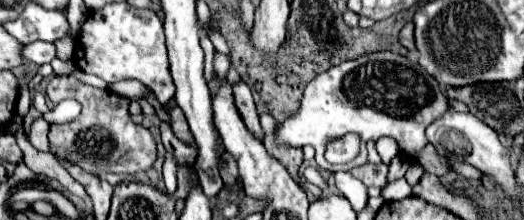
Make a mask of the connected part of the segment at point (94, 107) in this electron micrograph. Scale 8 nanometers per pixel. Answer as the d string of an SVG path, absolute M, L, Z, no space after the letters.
M55 76L47 84L47 96L53 104L61 100L77 100L81 114L69 124L51 124L49 142L57 158L77 162L85 172L103 176L107 172L117 174L143 174L157 158L157 148L151 132L141 124L135 124L129 114L129 100L113 94L111 90L99 90L87 86L71 76Z

